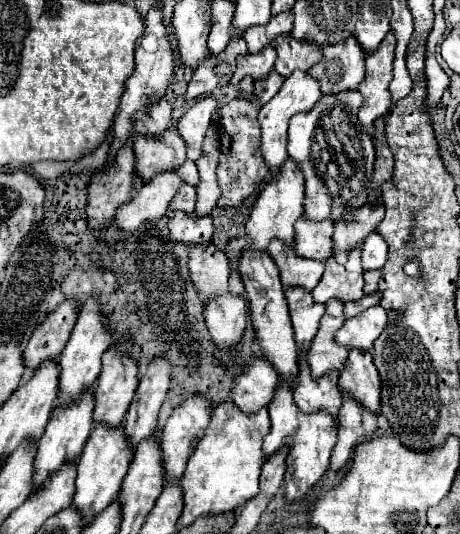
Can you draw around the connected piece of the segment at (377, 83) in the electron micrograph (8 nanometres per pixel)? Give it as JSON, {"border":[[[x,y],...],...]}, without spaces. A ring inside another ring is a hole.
{"border":[[[388,32],[380,48],[366,56],[366,78],[358,86],[358,92],[364,98],[362,108],[358,112],[358,120],[360,126],[368,132],[368,136],[374,136],[374,122],[384,114],[388,114],[390,108],[388,82],[392,80],[394,46],[396,38],[392,36],[392,32]]]}

